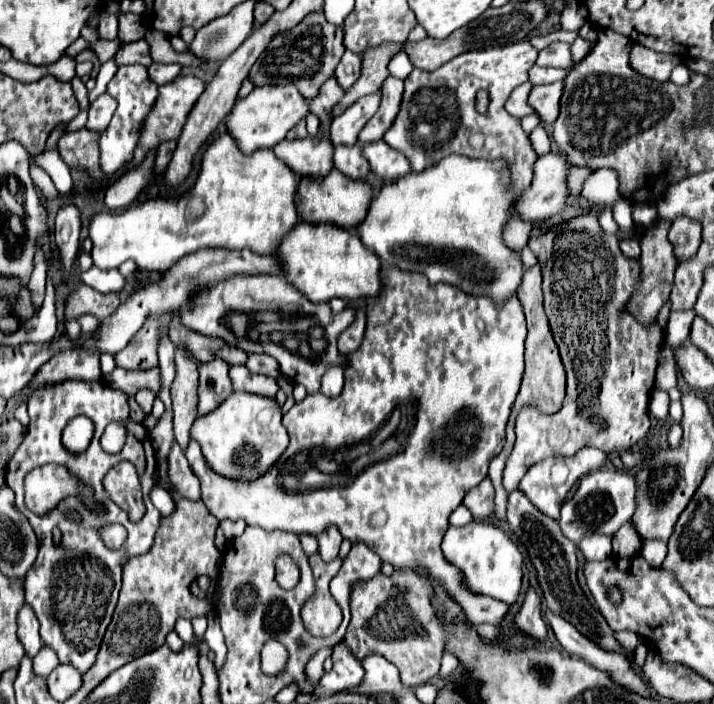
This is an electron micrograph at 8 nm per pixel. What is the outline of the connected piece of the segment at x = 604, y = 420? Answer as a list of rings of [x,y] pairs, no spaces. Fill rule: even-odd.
[[[594,214],[572,218],[570,222],[532,236],[528,248],[538,256],[544,274],[544,308],[550,320],[554,340],[560,348],[562,362],[568,374],[566,398],[560,412],[544,416],[536,408],[522,408],[516,418],[516,442],[504,468],[504,488],[516,490],[528,468],[544,458],[552,456],[574,456],[584,446],[600,448],[608,454],[628,450],[642,440],[650,428],[648,396],[654,388],[654,376],[658,366],[658,350],[664,340],[664,330],[654,318],[650,326],[638,322],[632,314],[622,314],[620,308],[630,300],[632,292],[640,282],[640,258],[626,258],[618,248],[618,238],[606,234]]]

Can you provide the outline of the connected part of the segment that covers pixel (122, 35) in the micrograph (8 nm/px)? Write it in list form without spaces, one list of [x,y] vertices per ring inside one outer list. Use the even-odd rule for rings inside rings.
[[[122,14],[120,16],[120,26],[118,26],[118,40],[122,44],[126,42],[136,42],[140,38],[144,38],[146,34],[146,26],[142,22],[142,16],[136,14]]]

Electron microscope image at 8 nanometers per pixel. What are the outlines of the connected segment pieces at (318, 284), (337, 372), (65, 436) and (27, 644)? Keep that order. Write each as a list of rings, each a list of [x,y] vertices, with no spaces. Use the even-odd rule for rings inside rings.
[[[300,222],[292,236],[280,244],[280,258],[284,260],[284,278],[300,288],[308,300],[330,302],[332,298],[376,298],[382,292],[380,258],[368,250],[356,232],[334,224]]]
[[[338,366],[328,368],[328,372],[322,376],[322,390],[320,392],[328,398],[336,398],[336,396],[340,396],[342,386],[344,386],[344,372]]]
[[[77,416],[65,427],[62,434],[62,443],[68,452],[74,454],[82,454],[90,440],[92,440],[94,428],[92,428],[92,421],[85,416]]]
[[[26,604],[24,608],[20,608],[18,612],[18,638],[22,642],[25,653],[32,659],[40,652],[42,638],[40,638],[40,624],[38,618],[34,616],[32,608]]]

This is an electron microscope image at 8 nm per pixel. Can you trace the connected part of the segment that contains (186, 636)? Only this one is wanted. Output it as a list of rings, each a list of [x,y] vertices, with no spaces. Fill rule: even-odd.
[[[180,618],[180,620],[176,622],[176,632],[178,632],[178,636],[180,636],[184,642],[192,642],[192,640],[194,640],[194,630],[192,630],[190,620]]]

